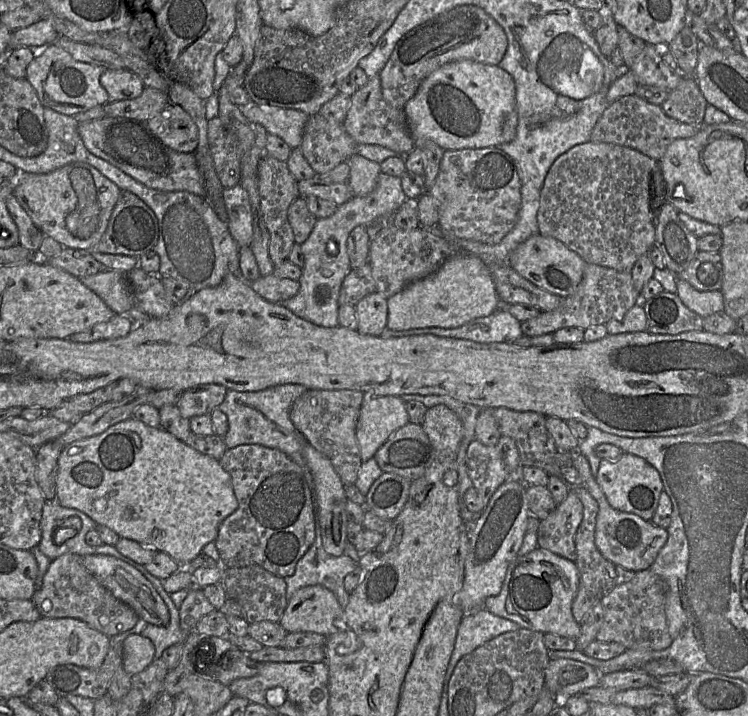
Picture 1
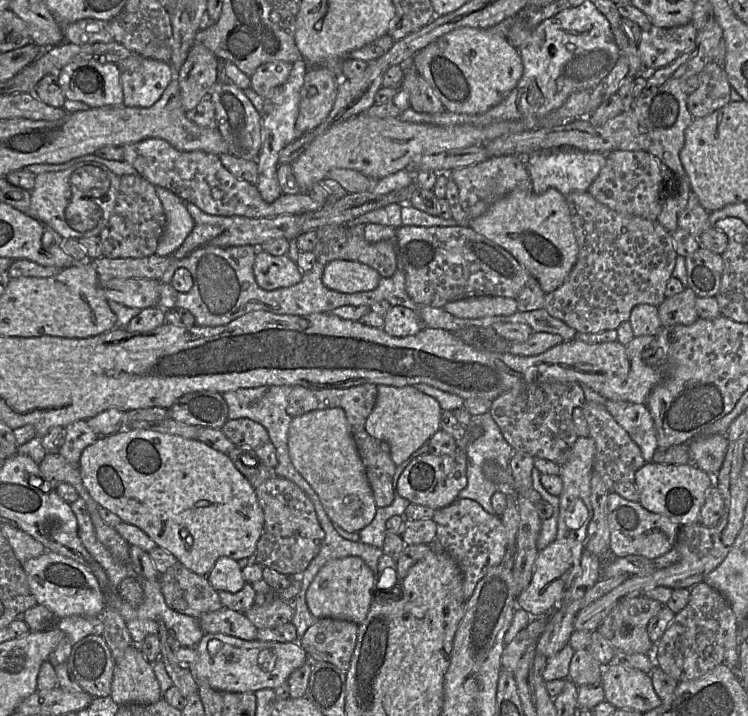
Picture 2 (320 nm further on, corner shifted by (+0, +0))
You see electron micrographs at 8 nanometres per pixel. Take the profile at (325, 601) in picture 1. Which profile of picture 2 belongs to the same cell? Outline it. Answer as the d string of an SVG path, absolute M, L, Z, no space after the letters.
M349 556L328 561L306 592L306 603L314 617L362 623L375 599L376 573L359 557Z

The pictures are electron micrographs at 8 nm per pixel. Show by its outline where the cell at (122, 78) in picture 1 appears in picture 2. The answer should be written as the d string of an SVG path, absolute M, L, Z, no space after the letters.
M138 54L117 63L123 88L123 104L150 107L157 102L173 78L169 62Z

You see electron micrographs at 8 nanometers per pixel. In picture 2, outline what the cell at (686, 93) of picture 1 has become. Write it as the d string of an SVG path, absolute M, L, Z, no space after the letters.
M709 62L698 77L698 88L686 101L693 118L705 117L729 103L732 88L720 62Z

